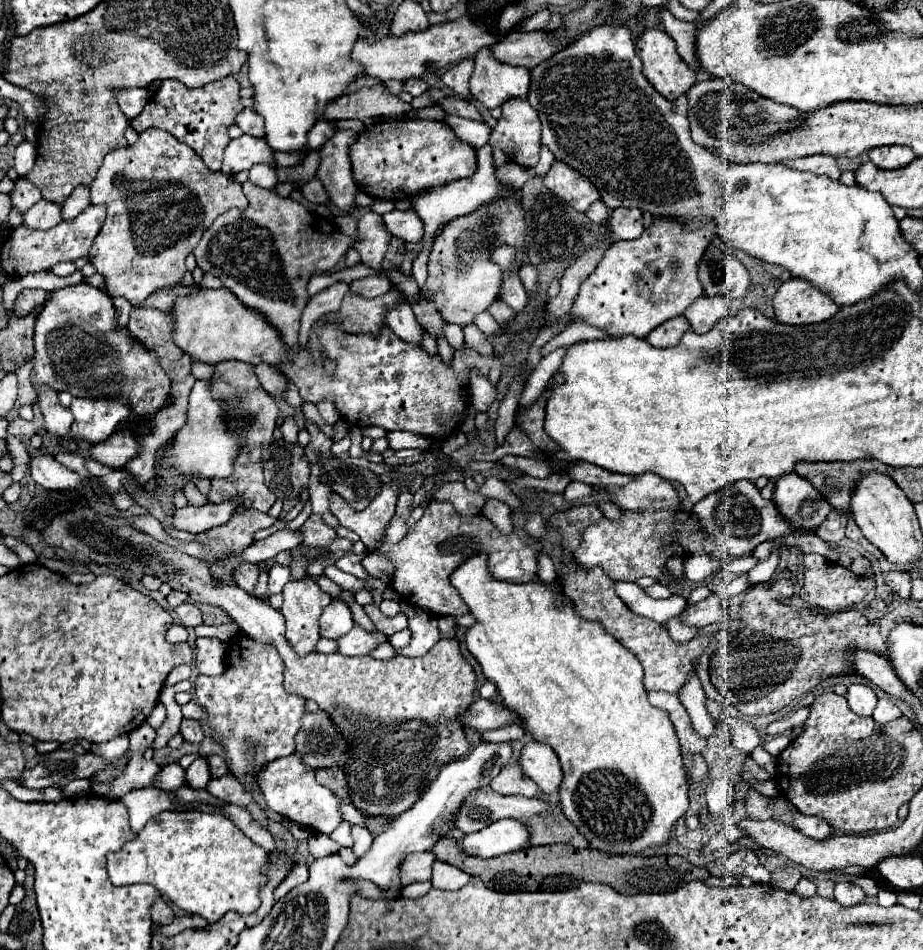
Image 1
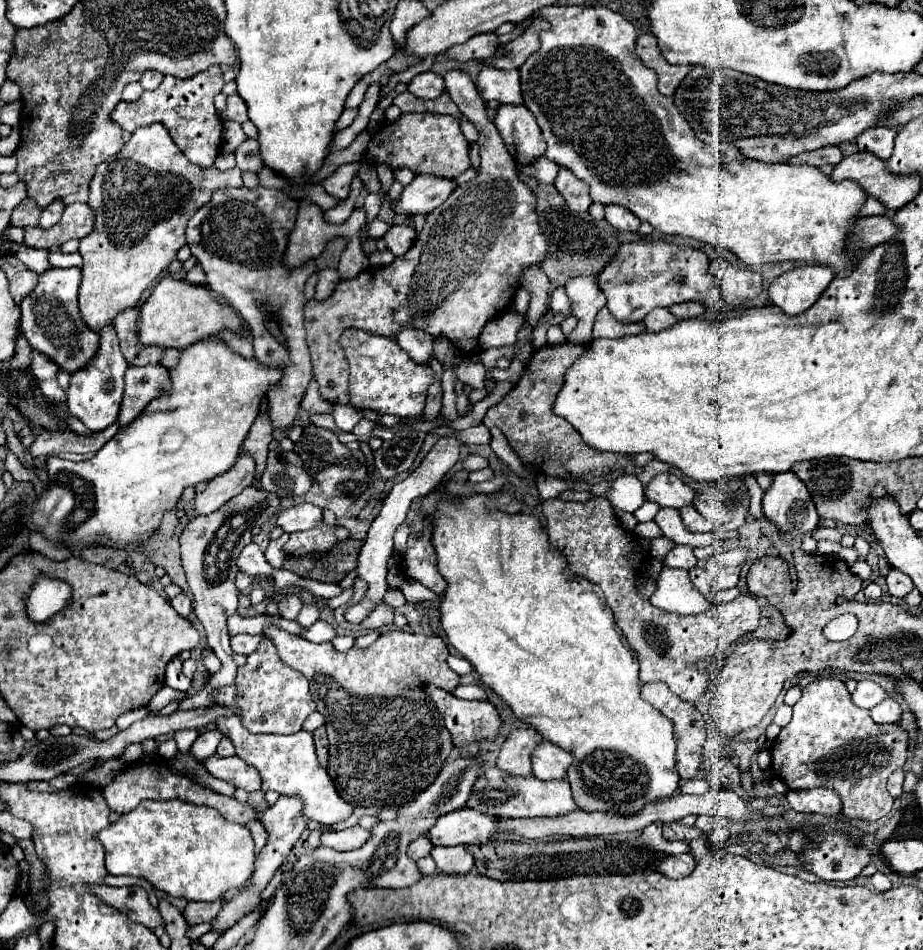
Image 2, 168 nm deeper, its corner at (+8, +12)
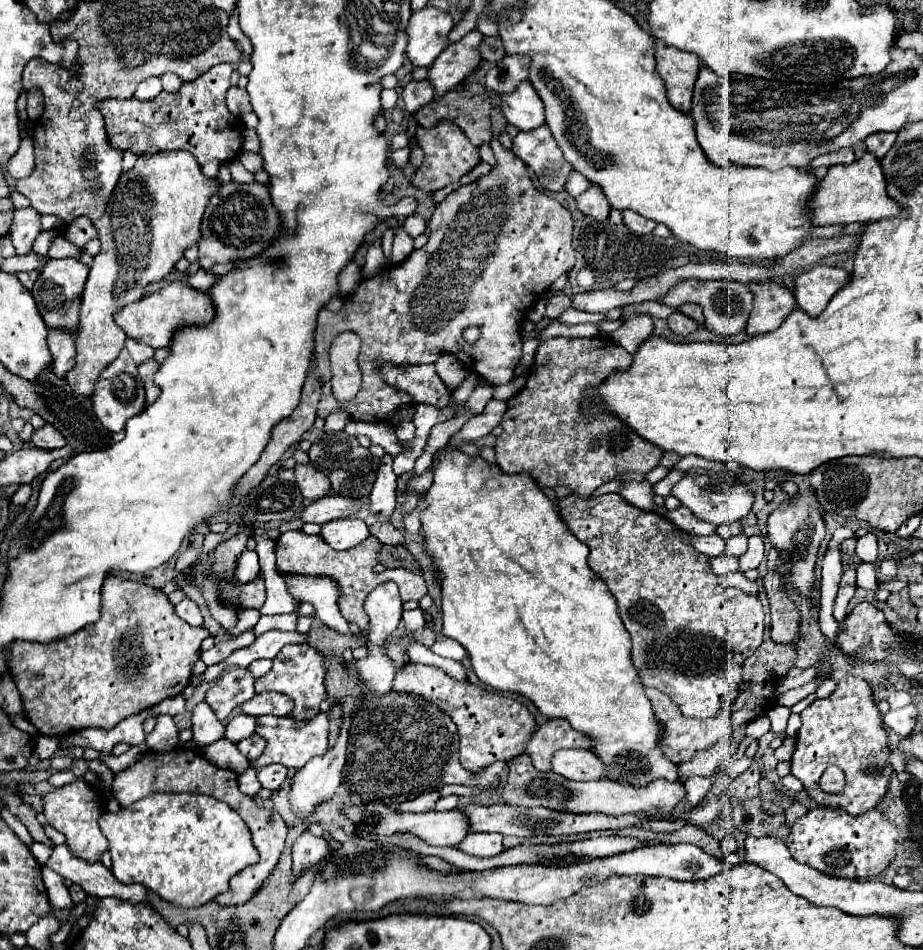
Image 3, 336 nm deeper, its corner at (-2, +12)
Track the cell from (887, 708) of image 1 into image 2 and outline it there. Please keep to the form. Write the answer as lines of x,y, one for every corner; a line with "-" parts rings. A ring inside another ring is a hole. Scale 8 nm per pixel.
885,698
885,702
877,704
875,708
869,710
871,712
871,718
877,722
877,724
889,724
889,722
899,722
901,718
901,706
895,698

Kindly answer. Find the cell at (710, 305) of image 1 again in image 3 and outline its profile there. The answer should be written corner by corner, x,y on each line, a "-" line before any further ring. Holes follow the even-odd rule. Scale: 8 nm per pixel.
683,304
683,306
679,306
677,310
683,312
683,314
687,314
691,320
703,324
703,312
701,312
701,306
699,306
699,304

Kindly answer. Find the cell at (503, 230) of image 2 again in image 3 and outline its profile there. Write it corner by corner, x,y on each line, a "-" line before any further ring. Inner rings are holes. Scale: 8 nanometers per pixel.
491,140
491,148
497,156
497,166
477,182
453,190
435,208
435,214
429,220
429,242
423,248
413,250
403,262
391,266
387,276
383,270
375,278
363,280
357,292
345,300
341,312
331,314
329,310
321,310
315,332
315,372
321,380
321,402
317,410
319,418
327,418
331,412
343,410
353,420
389,422
395,410
411,406
413,398
399,388
389,386
381,376
379,368
383,364
433,364
441,354
455,354
471,372
489,380
493,386
511,382
521,358
519,328
527,318
527,310
535,304
537,296
543,296
543,290
547,290
575,264
575,250
571,246
573,218
571,212
555,198
533,186
525,164
513,152
505,150
499,140
-
473,324
481,328
481,338
475,344
469,344
461,334
463,328
-
341,332
355,332
363,342
363,388
357,398
349,402
337,402
329,384
329,344

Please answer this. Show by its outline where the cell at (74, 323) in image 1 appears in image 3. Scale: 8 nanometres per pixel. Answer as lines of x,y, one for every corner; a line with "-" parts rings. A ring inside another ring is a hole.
73,258
49,260
45,264
31,294
49,328
65,328
65,330
71,330
73,334
77,332
77,322
79,322
77,310
81,304
81,290
85,286
87,274
89,274
89,266
85,266
81,260
73,260

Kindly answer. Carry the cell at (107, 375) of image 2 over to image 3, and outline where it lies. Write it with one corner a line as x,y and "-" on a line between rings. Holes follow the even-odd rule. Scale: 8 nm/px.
123,348
121,354
117,356
115,362
111,362
111,366
107,366
97,384
95,384
95,394
91,396
95,414
99,418
99,422
111,430
111,432
121,432
125,428
125,422
131,416
137,416
145,410
145,390
143,390
143,382
137,374
137,364
131,360
129,352

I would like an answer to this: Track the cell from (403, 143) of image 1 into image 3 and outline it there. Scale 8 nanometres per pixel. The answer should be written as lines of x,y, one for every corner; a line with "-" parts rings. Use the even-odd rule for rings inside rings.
439,122
435,128
417,128
417,140
423,151
423,162
415,171
411,183
414,187
433,194
441,188
445,188
451,182
457,182
461,176
465,176
471,168
475,168
481,158
479,158
479,148
471,146
463,130
459,130
451,122

